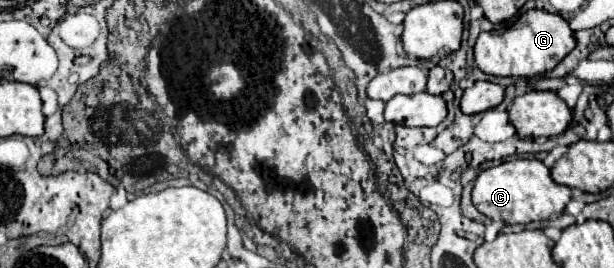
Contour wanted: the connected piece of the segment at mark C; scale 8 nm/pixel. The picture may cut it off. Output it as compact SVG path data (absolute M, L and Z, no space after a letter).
M509 160L489 170L483 170L473 186L475 208L491 220L501 220L505 224L529 224L551 218L563 212L571 200L571 188L557 184L551 178L549 168L539 160Z

